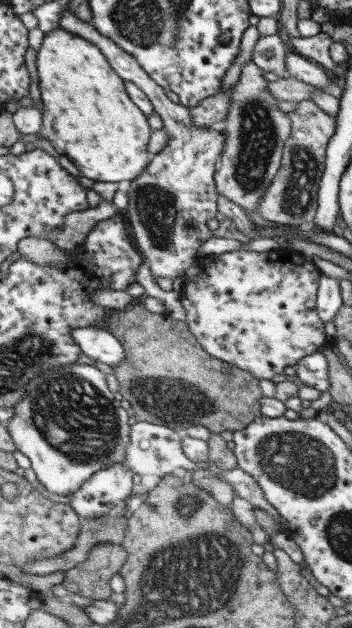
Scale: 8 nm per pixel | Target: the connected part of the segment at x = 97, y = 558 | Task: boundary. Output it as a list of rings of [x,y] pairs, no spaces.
[[[122,544],[94,546],[88,560],[80,562],[61,576],[66,590],[95,601],[112,598],[110,580],[128,562],[128,551]]]

